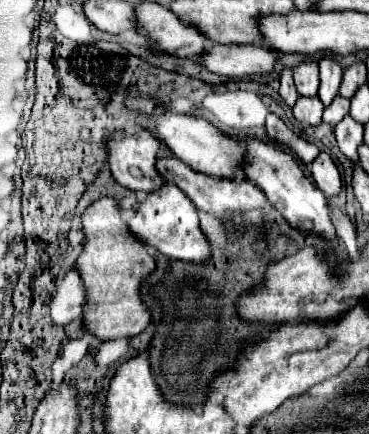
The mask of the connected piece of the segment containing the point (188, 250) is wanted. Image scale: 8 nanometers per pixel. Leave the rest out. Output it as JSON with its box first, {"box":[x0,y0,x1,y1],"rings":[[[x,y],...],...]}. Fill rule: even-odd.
{"box":[128,183,210,263],"rings":[[[164,183],[158,191],[152,191],[146,195],[136,215],[128,221],[128,231],[134,237],[138,237],[142,243],[158,249],[160,253],[172,259],[204,263],[210,257],[210,245],[206,235],[200,229],[196,207],[190,205],[190,201],[186,201],[186,195],[170,183]]]}

